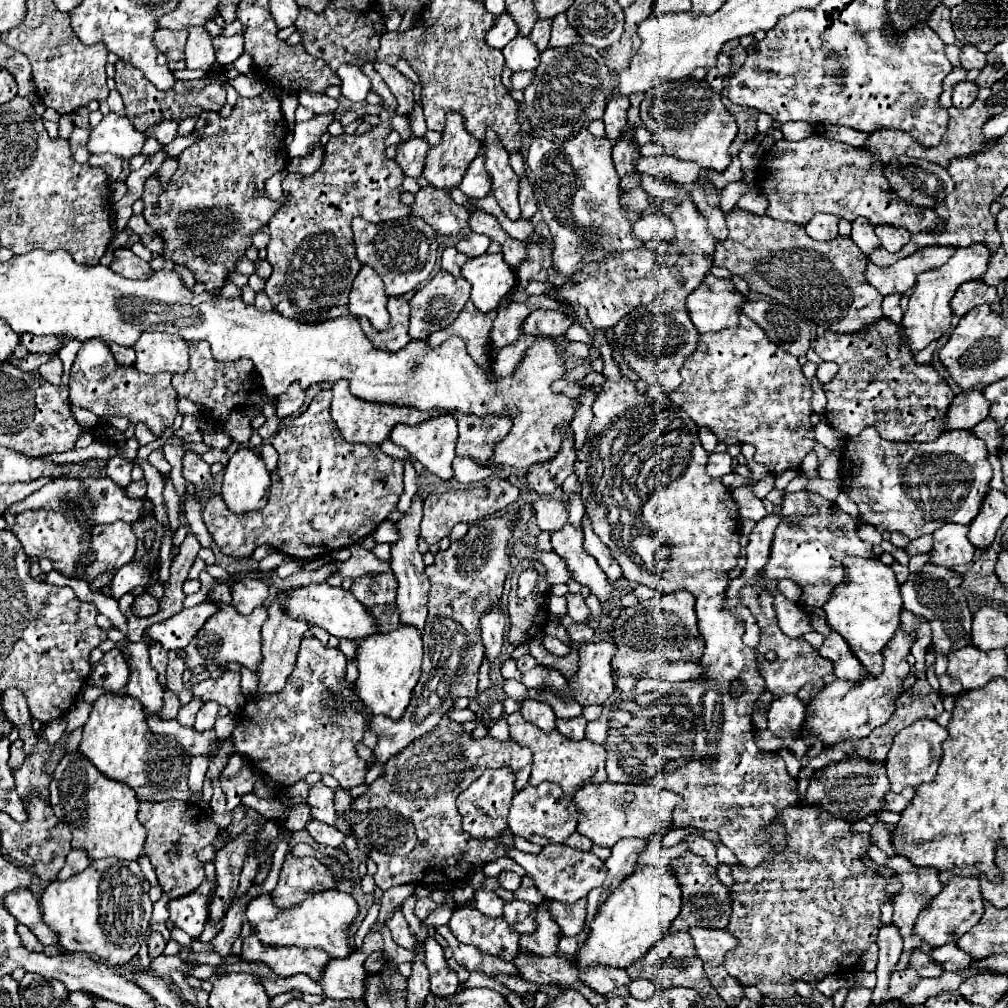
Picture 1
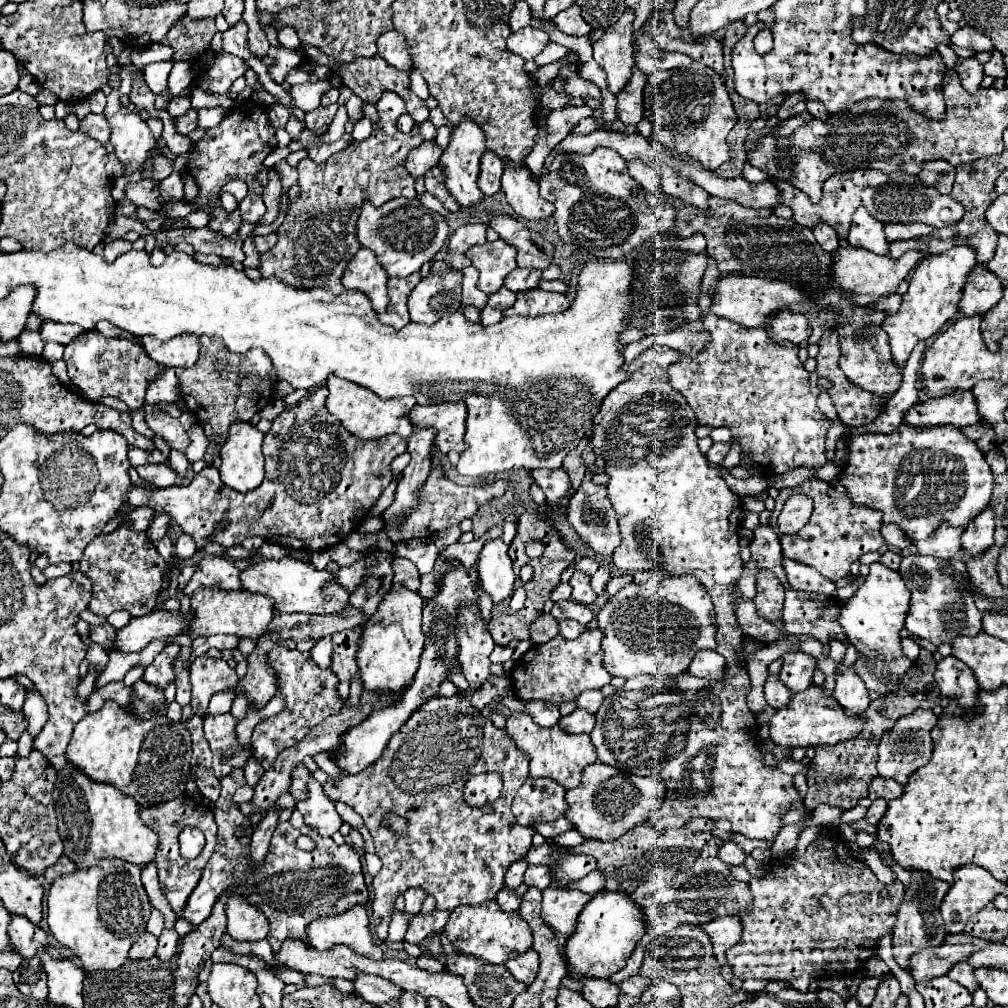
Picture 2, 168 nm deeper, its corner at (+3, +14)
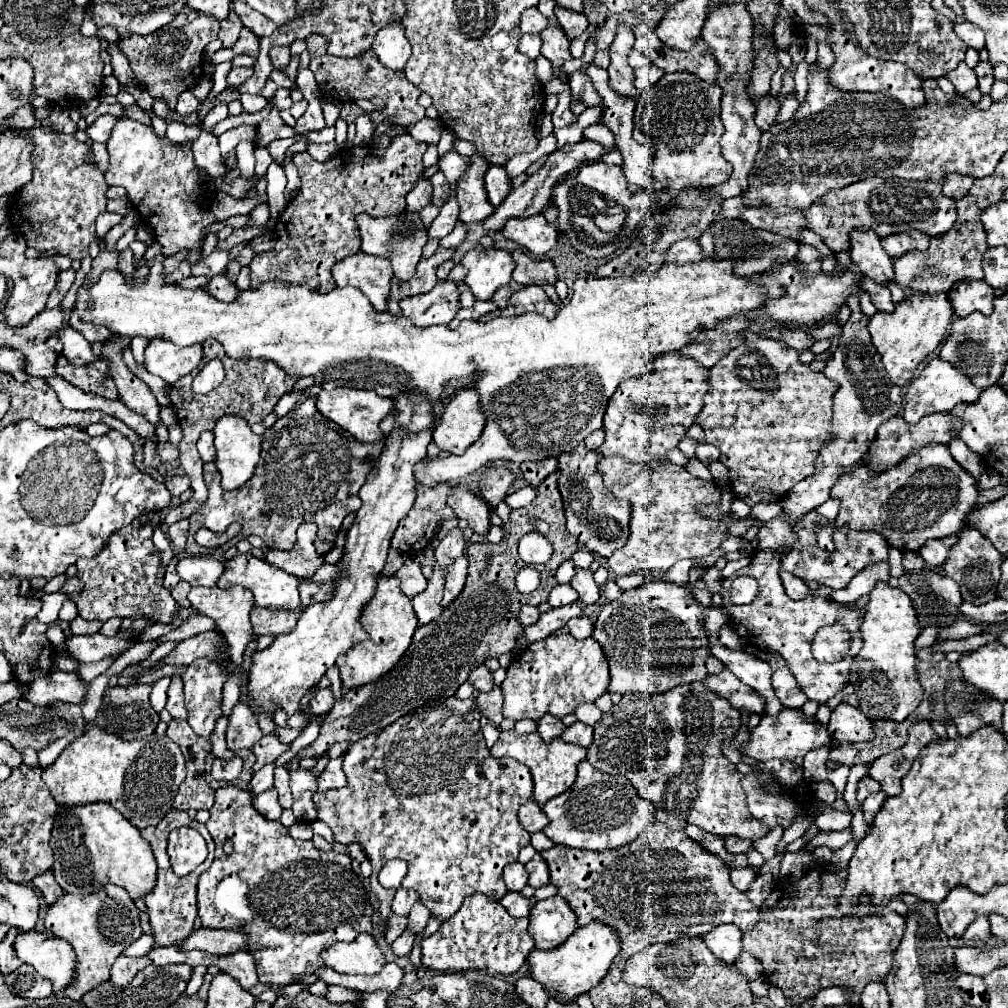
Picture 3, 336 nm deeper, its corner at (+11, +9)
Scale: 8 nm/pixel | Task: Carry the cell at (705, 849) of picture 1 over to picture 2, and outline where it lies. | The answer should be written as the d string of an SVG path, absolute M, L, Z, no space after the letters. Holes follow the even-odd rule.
M723 840L719 846L719 860L725 864L743 864L745 852L739 846L735 846L731 840Z

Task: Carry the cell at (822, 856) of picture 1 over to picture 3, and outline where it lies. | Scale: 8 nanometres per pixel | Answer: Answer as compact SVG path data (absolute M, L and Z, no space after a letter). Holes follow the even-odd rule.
M815 865L790 887L789 884L775 887L759 909L761 921L745 933L743 949L761 959L765 979L779 987L791 1005L803 1005L821 989L845 987L851 993L849 1003L859 1007L863 987L869 981L883 981L891 971L891 955L903 939L905 919L897 913L863 917L841 915L837 897L821 889L843 887L839 877ZM811 875L821 875L821 879L811 879Z

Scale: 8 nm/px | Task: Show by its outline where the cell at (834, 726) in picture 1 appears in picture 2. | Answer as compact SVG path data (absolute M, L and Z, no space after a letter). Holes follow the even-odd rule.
M809 686L807 690L793 694L793 702L785 706L785 710L777 710L771 720L771 740L779 746L821 746L821 744L837 744L841 740L857 738L865 728L863 716L849 716L837 700L825 692L823 686Z

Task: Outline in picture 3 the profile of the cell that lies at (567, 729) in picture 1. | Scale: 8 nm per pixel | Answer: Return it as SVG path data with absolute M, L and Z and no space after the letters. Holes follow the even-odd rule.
M575 723L575 725L565 729L561 739L565 743L575 743L575 745L581 745L587 749L593 743L593 727L585 725L585 723Z

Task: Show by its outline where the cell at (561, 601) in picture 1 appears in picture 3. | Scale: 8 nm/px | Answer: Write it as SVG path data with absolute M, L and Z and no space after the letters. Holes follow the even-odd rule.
M565 583L565 585L557 585L557 587L553 587L553 591L551 591L551 597L549 597L549 605L551 607L557 607L557 605L565 605L565 603L573 603L573 601L577 601L577 591L569 585L569 583Z

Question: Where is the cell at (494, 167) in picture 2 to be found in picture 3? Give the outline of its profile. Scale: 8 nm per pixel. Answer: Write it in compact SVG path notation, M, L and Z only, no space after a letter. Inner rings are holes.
M491 165L487 175L485 175L485 187L487 187L487 193L489 193L491 205L499 207L505 201L505 197L511 193L511 179L507 177L503 167Z

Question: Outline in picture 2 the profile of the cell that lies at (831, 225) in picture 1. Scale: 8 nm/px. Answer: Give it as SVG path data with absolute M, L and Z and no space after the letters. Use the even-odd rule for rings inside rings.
M817 222L813 226L813 234L817 238L817 242L823 246L823 250L837 250L839 248L839 240L837 240L837 232L833 230L833 226L829 226L827 222Z

